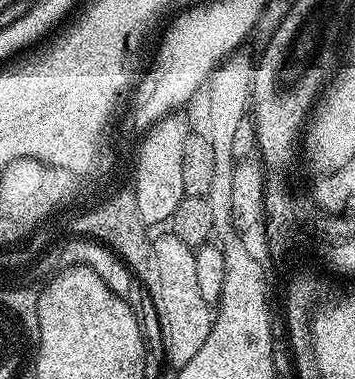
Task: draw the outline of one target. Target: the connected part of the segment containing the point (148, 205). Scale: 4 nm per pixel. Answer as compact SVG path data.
M180 116L162 119L138 142L140 151L136 154L136 186L134 193L138 200L138 212L145 223L167 223L174 208L186 197L182 188L182 156L186 152L186 140L190 130Z

